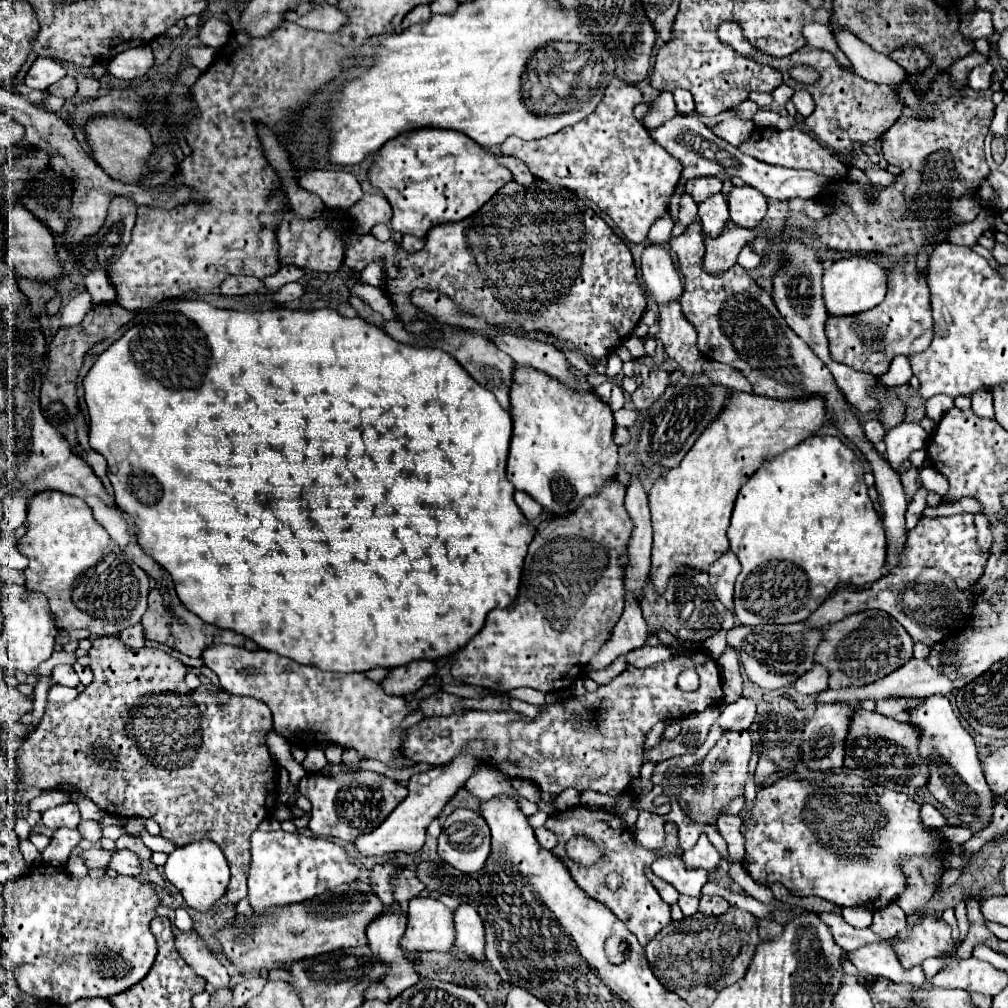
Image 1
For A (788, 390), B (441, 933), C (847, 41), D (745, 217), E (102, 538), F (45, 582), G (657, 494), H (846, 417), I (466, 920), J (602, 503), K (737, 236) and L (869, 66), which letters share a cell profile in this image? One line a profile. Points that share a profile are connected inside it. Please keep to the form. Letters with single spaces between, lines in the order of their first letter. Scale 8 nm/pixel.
A H
B
C L
D
E F
G
I
J
K

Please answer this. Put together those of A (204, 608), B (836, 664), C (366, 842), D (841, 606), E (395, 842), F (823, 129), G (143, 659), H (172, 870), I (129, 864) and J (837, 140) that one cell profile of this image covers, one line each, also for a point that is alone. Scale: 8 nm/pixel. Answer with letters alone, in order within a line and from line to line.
A
B
C E
D
F J
G
H
I

